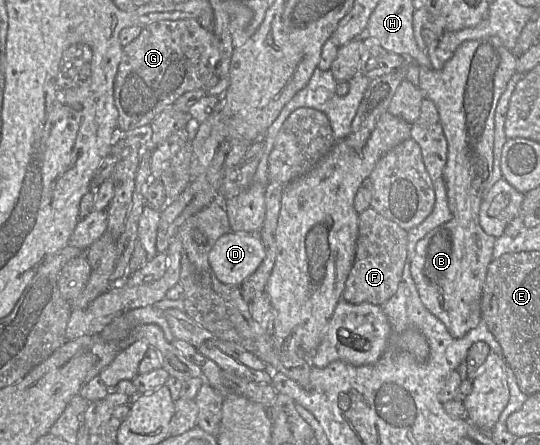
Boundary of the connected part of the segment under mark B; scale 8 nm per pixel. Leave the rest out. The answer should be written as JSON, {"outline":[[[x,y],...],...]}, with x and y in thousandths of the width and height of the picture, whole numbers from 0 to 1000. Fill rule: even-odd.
{"outline":[[[909,81],[857,94],[817,157],[776,148],[774,196],[806,234],[828,312],[820,400],[837,492],[774,542],[759,604],[783,685],[844,762],[893,721],[893,661],[919,535],[893,515],[887,474],[913,382],[919,238],[956,164],[957,135],[924,83]]]}

